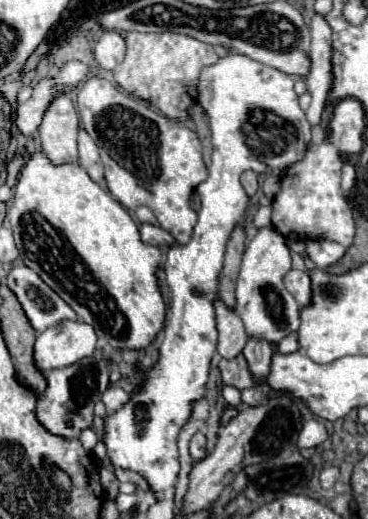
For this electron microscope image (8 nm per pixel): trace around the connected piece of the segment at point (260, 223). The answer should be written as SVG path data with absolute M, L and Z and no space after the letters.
M260 206L256 216L252 218L254 228L264 228L264 226L272 226L272 208L270 206Z

